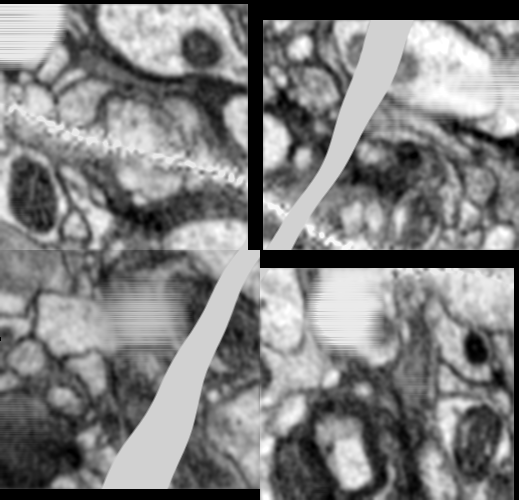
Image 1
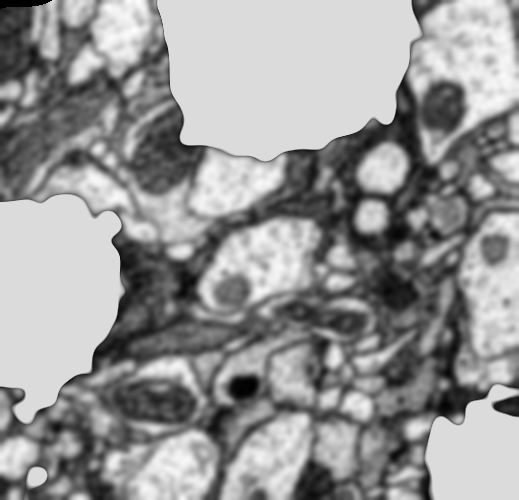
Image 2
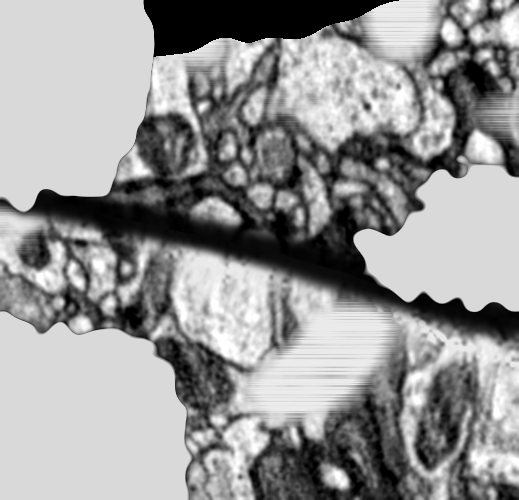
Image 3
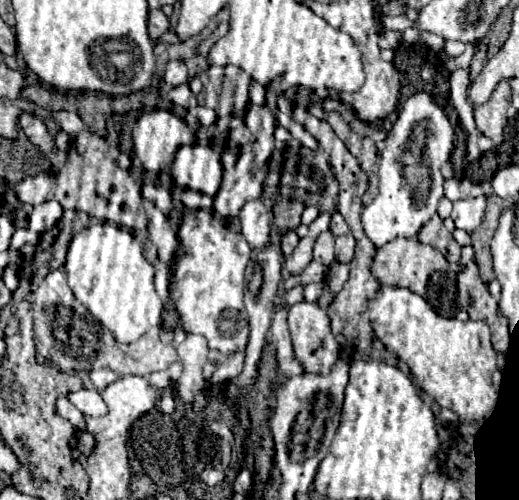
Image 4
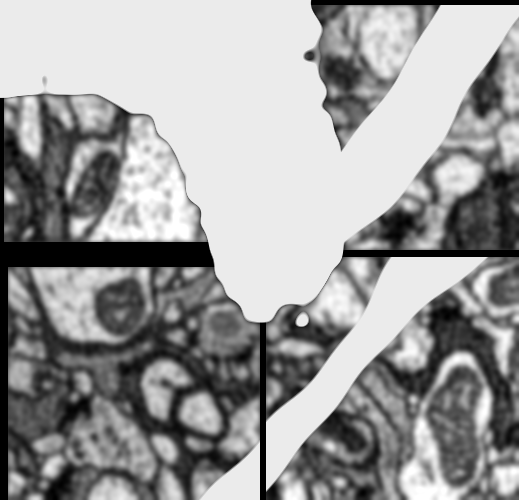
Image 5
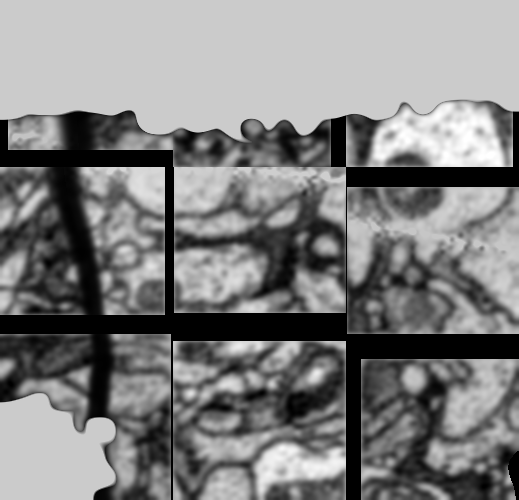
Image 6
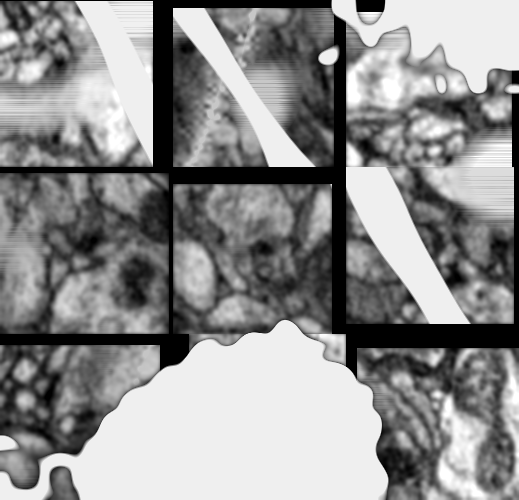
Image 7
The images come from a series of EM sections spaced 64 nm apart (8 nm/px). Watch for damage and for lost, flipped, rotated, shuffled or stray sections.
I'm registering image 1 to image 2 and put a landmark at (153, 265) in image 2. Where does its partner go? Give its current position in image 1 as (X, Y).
(338, 406)

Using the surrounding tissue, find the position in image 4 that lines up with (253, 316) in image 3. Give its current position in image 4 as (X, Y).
(138, 291)

